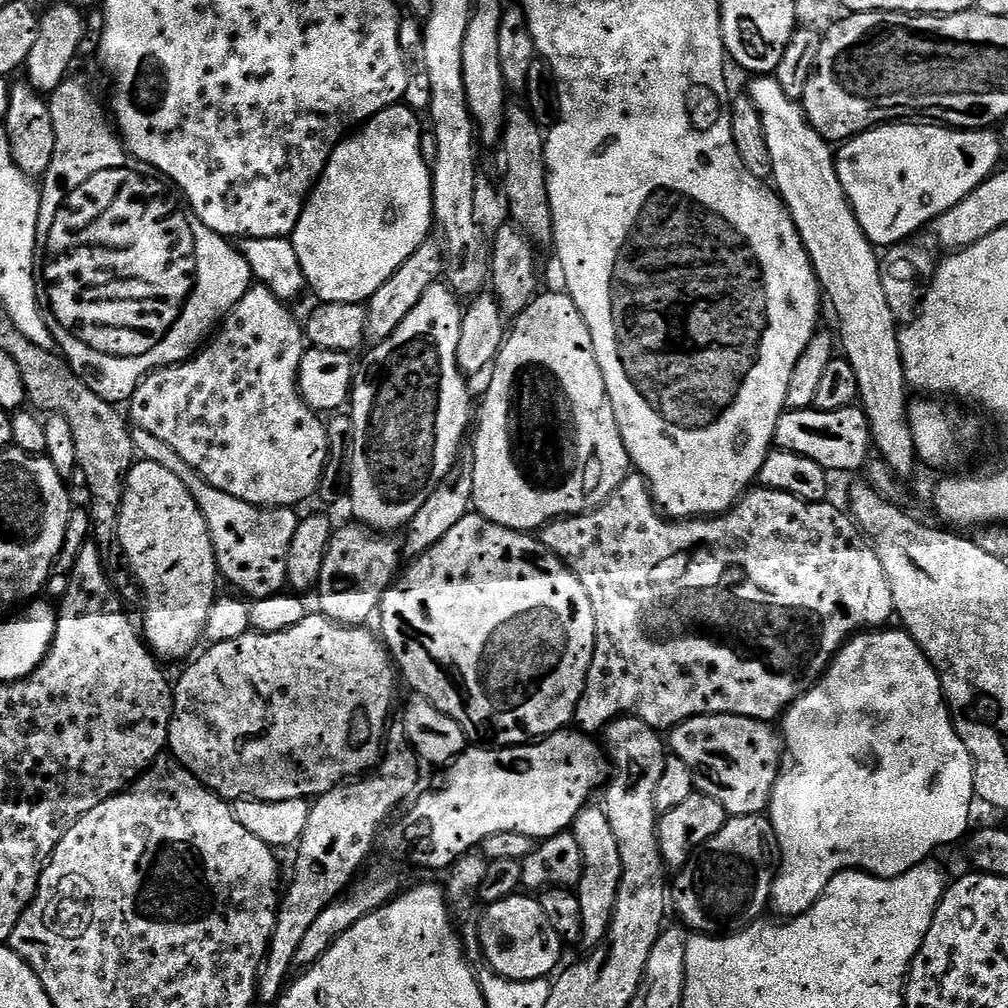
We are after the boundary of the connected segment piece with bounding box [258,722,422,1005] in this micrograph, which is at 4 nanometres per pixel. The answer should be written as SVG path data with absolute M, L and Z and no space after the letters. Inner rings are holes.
M396 722L386 733L382 759L371 774L339 784L326 794L315 797L310 822L306 824L304 836L295 849L296 873L292 876L288 892L286 888L283 893L280 910L276 915L276 929L264 967L260 971L258 1000L261 1005L275 1005L279 1001L289 983L288 971L296 964L298 945L305 937L306 930L310 930L318 914L339 900L349 887L347 884L355 878L356 871L363 866L372 847L375 844L377 847L380 827L393 819L392 811L399 804L407 805L417 795L421 787L420 768L422 761L409 742L403 723Z

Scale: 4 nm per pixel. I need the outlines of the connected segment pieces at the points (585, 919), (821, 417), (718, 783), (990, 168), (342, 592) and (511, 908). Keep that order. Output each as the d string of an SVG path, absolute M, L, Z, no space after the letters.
M585 806L572 823L571 831L576 835L580 853L584 859L584 874L580 877L578 895L582 906L583 943L595 946L604 941L608 927L612 924L612 911L618 898L618 890L622 882L624 867L618 854L618 838L614 838L614 830L610 830L610 818L603 807Z
M814 406L802 410L785 410L778 418L775 447L782 452L802 454L829 473L856 472L868 460L868 451L873 451L872 430L868 427L868 419L863 408L853 406L820 412Z
M695 716L671 729L670 752L708 783L702 791L722 802L729 817L759 816L769 811L776 777L782 772L782 740L772 727L745 716Z
M893 122L881 124L852 137L835 153L838 178L846 198L873 246L903 244L920 227L931 225L946 210L958 206L962 198L997 171L1000 160L1000 140L992 130L957 130L937 126L932 122Z
M352 522L349 528L337 527L332 534L332 541L328 544L328 549L322 562L322 574L318 585L320 592L319 611L329 620L344 627L363 627L368 620L377 615L380 600L384 596L386 589L391 588L401 571L402 548L399 543L392 541L393 537L388 534L381 534L373 529L361 526Z
M535 895L507 896L483 910L484 917L478 921L481 948L485 962L497 975L510 980L534 980L551 977L561 967L560 955L566 949L565 941L560 939L558 930L550 926L550 918L546 918Z

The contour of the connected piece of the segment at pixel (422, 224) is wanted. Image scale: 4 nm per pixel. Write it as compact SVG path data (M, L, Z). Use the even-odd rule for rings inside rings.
M403 103L391 104L386 110L382 110L374 118L370 118L362 125L359 130L353 131L351 135L340 141L340 145L332 152L332 157L328 160L328 165L324 167L324 175L317 182L316 187L308 196L304 203L302 214L298 218L298 226L292 231L290 237L294 250L297 251L298 261L301 262L301 268L304 271L307 280L307 287L316 291L316 300L326 304L364 304L422 246L424 241L429 239L431 230L434 228L434 213L432 210L432 169L430 165L423 160L422 150L422 129L420 130L421 118L415 111Z

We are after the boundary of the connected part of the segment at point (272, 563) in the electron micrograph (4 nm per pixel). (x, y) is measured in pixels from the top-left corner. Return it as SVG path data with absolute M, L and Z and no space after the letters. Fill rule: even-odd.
M136 428L132 434L136 451L143 459L158 462L170 474L181 478L182 484L190 490L194 502L202 510L210 530L211 545L214 546L215 560L219 575L224 577L249 599L261 600L264 597L279 595L287 585L288 554L293 544L294 534L300 521L299 514L292 508L260 509L254 504L242 502L213 484L202 479L201 475L188 462L183 461L166 442L154 438L146 430Z

